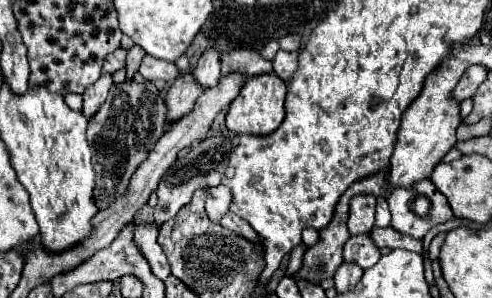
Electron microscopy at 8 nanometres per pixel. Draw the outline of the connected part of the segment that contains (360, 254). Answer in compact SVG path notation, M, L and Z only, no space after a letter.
M359 235L359 237L349 237L345 243L343 259L347 263L357 263L361 269L369 269L379 261L381 253L375 247L375 243L369 239L369 235Z

